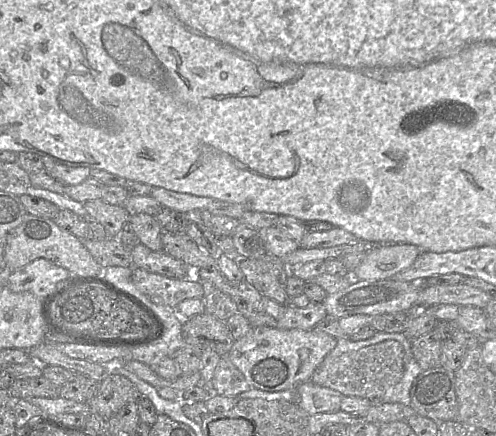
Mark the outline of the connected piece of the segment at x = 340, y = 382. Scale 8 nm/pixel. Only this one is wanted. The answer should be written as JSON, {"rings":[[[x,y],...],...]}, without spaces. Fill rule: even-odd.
{"rings":[[[387,340],[357,351],[344,353],[339,357],[331,357],[331,352],[329,352],[309,381],[338,391],[345,397],[361,397],[372,402],[380,402],[381,397],[388,389],[401,380],[404,372],[404,350],[402,345],[397,341]]]}

